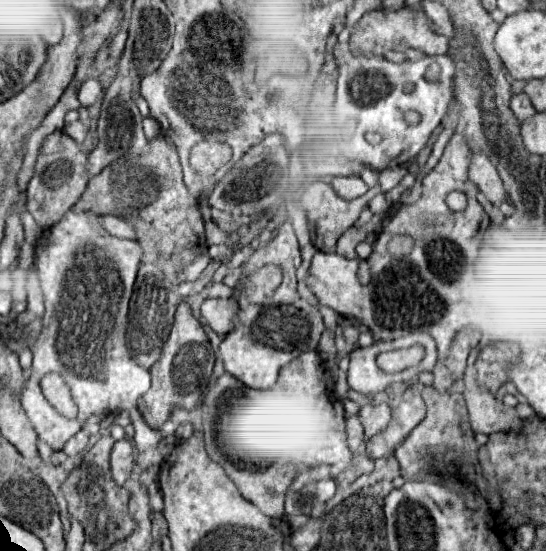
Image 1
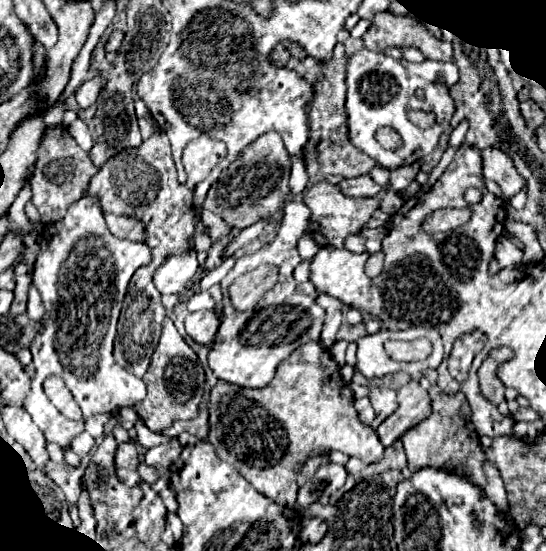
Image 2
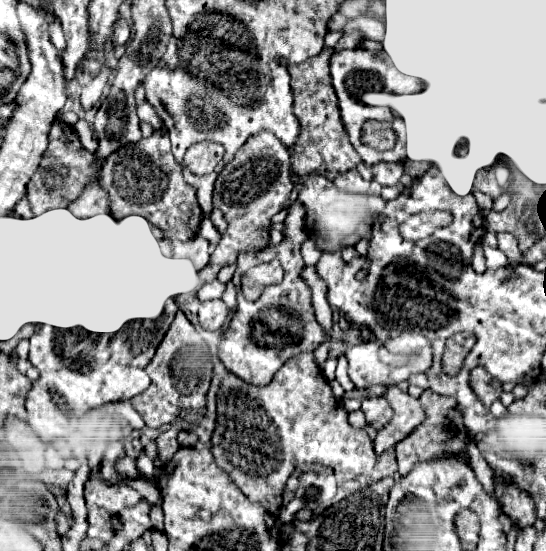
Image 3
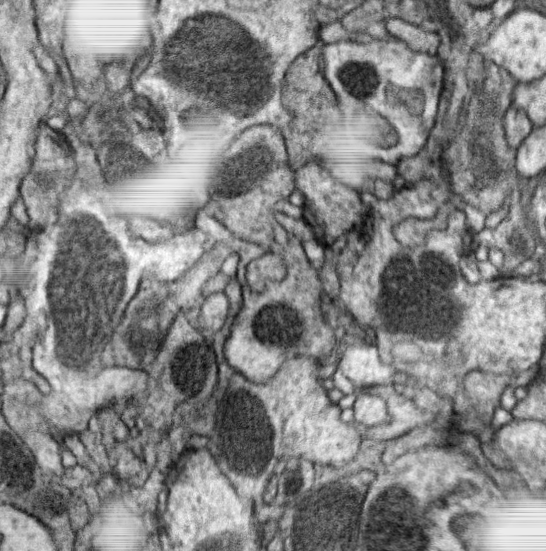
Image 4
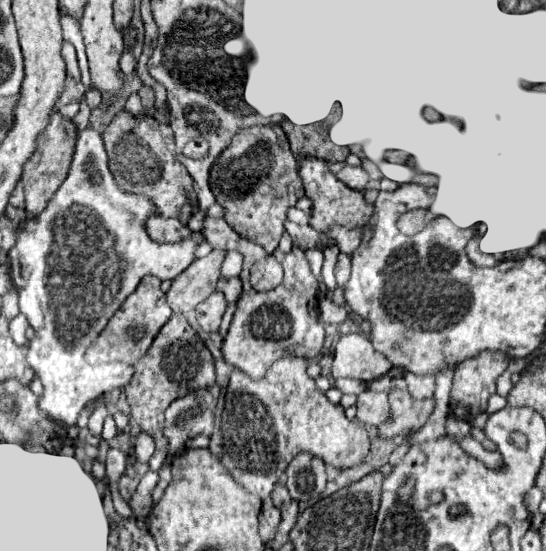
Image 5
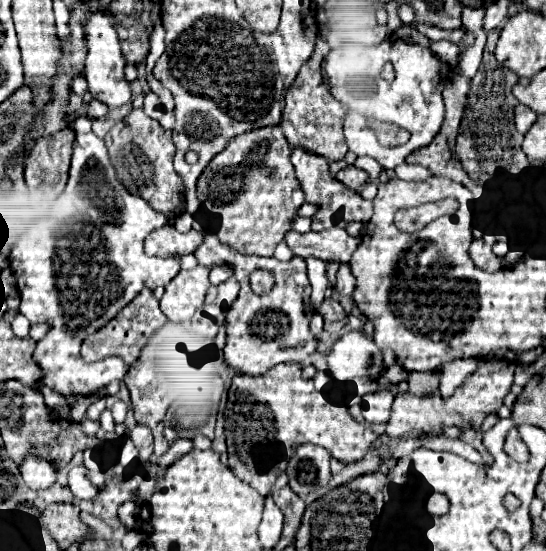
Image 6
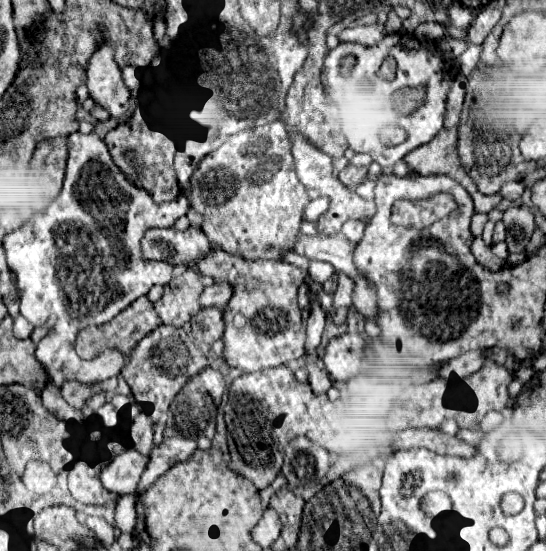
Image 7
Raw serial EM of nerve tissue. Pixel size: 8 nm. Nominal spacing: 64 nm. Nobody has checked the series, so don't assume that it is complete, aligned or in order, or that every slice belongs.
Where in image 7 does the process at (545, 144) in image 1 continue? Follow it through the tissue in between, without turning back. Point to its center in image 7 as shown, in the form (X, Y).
(545, 138)

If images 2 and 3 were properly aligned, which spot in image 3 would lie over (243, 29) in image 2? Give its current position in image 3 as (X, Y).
(240, 34)

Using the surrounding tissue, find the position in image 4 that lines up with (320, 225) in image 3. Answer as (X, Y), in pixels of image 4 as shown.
(318, 217)

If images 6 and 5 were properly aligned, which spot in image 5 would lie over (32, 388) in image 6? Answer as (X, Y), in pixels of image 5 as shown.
(31, 392)

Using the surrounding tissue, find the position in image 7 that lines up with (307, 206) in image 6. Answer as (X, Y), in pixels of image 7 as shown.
(307, 206)

